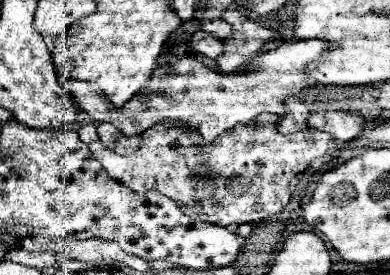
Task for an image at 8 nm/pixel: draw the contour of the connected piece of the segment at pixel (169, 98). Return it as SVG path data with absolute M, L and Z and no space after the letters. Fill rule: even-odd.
M308 39L308 41L286 41L278 49L262 53L256 69L256 85L244 85L232 75L224 75L222 71L210 69L200 59L188 55L180 59L176 65L158 67L152 75L150 87L136 93L126 105L112 107L100 93L97 85L78 79L66 79L64 85L68 93L72 93L74 101L92 115L94 121L108 121L120 129L124 135L142 135L146 129L154 127L160 121L182 121L190 129L198 131L206 141L214 141L224 131L234 129L238 123L250 123L260 113L276 113L282 115L284 101L288 97L304 99L312 93L320 93L308 83L308 73L304 65L308 61L316 61L318 57L330 53L332 47L328 41ZM294 65L294 67L292 67ZM298 65L298 67L296 67ZM302 65L302 67L300 67Z

